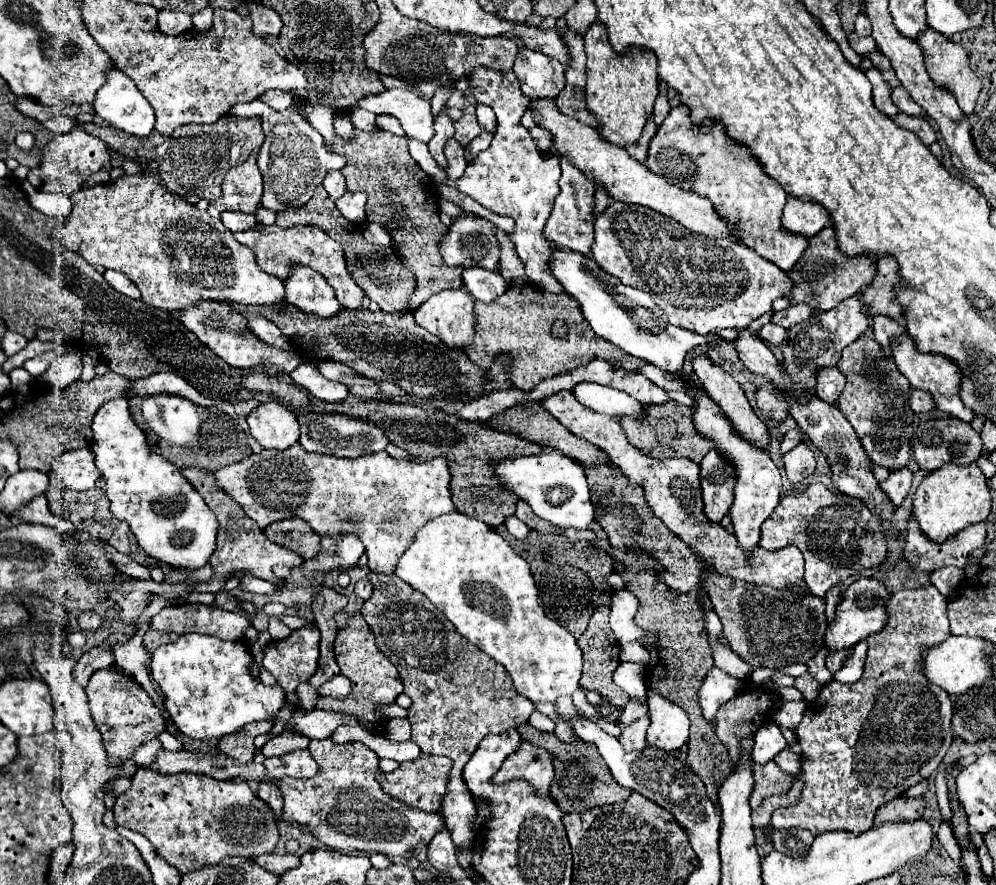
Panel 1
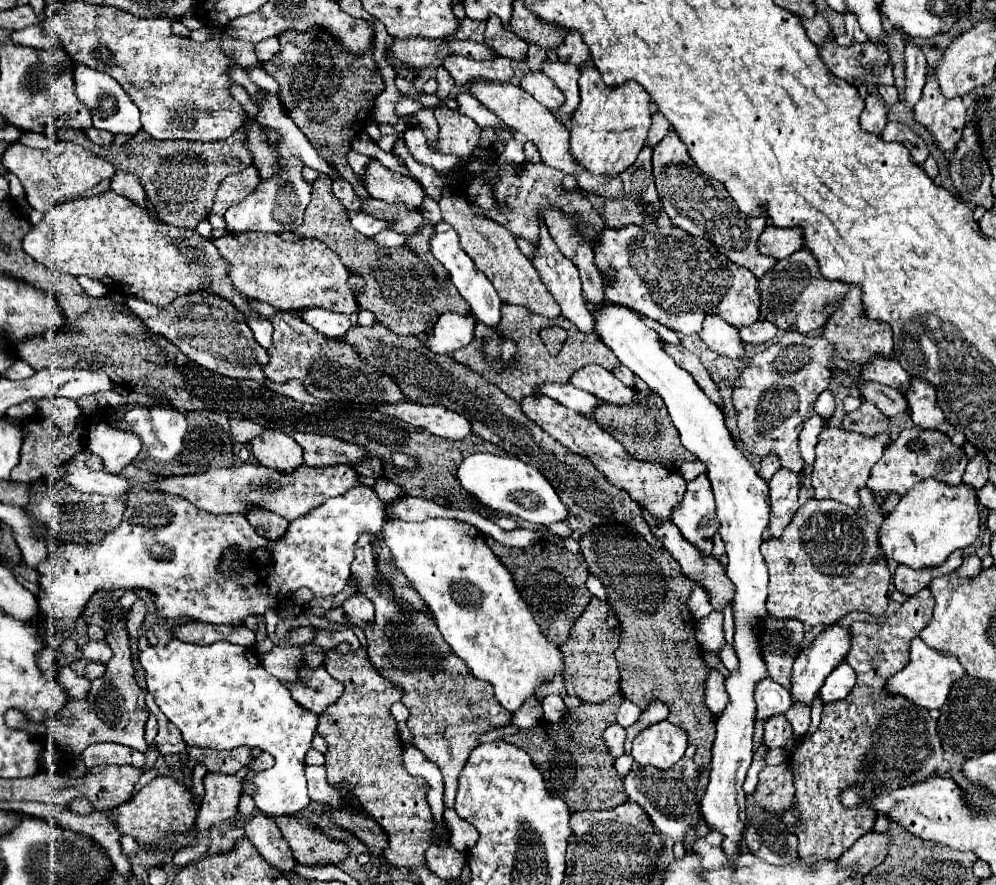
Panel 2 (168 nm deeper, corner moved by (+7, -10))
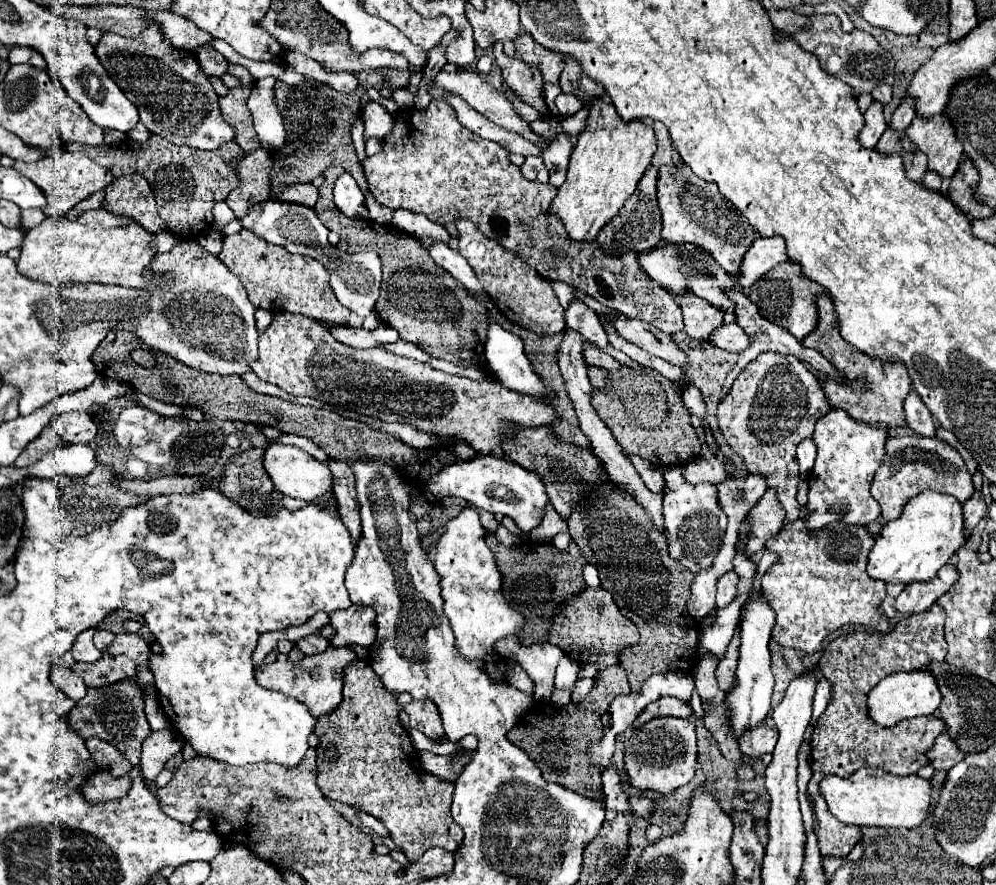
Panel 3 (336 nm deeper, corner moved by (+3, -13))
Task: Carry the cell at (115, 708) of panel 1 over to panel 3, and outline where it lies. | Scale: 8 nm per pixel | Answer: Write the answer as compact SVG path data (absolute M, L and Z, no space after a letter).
M59 663L53 665L53 671L51 671L51 681L55 683L57 689L61 689L65 695L69 695L71 699L79 701L81 697L85 697L85 683L81 681L81 677L77 677L71 669L67 667L61 667Z

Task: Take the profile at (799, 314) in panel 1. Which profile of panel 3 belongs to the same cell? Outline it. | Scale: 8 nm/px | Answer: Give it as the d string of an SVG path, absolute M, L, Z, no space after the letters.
M737 323L717 327L717 329L709 335L707 341L709 341L713 347L725 349L725 351L737 351L737 353L743 353L743 351L749 347L749 337L745 337L743 329L741 329Z

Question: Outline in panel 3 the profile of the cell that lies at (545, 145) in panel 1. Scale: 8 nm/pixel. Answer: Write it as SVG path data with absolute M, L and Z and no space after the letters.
M525 157L525 163L519 169L521 169L523 177L529 181L541 181L541 183L549 181L549 171L543 165L541 157Z

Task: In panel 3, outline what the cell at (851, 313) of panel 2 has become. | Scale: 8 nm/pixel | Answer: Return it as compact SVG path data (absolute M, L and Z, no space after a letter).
M817 295L817 327L801 341L801 345L811 347L819 351L837 371L845 373L845 381L831 379L829 375L819 373L819 383L825 391L825 397L829 399L831 409L845 409L853 419L869 423L869 425L885 425L889 429L905 427L905 411L903 401L911 393L911 379L907 375L905 365L889 365L883 361L873 361L871 357L865 357L865 353L853 349L839 333L837 333L837 317L833 313L833 303L827 295Z

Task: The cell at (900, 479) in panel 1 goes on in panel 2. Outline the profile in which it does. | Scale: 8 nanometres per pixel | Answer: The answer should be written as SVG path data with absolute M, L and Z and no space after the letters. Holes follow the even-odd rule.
M869 488L859 490L859 500L861 508L851 510L849 506L835 500L811 498L797 510L779 538L769 538L761 544L761 554L769 568L767 610L775 618L797 618L809 626L831 626L853 610L869 612L873 616L881 616L887 610L887 588L891 582L891 574L887 568L887 560L879 550L879 528L887 518L887 514L883 512L885 502L877 500ZM789 562L795 564L793 572L787 572Z

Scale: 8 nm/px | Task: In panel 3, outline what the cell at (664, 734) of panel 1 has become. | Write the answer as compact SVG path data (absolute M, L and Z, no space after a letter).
M657 717L641 727L635 727L629 741L625 737L625 773L629 785L637 791L655 791L669 795L677 787L689 783L695 775L697 765L697 735L691 719Z

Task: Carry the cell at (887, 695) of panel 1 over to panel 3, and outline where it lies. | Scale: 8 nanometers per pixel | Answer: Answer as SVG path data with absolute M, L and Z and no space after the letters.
M935 603L925 613L903 617L891 631L887 633L849 633L837 637L827 645L819 659L819 669L827 681L831 681L831 701L825 713L817 719L811 735L811 771L813 777L809 781L809 793L815 801L815 813L819 825L815 827L815 835L819 839L821 855L845 857L855 843L861 839L861 833L853 825L841 825L837 819L829 817L829 809L823 797L817 793L817 785L821 777L827 773L837 773L839 777L849 777L861 767L879 767L897 775L913 775L919 767L929 765L925 761L925 749L933 745L935 737L945 729L945 723L933 715L917 717L909 721L901 721L901 725L893 729L881 729L873 725L865 715L865 701L869 691L887 675L897 671L917 671L927 667L933 661L943 661L947 653L947 641L943 637L943 621L945 613Z

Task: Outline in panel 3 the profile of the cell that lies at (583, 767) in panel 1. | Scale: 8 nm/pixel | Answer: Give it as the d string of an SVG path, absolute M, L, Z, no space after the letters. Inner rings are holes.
M611 665L603 671L603 675L595 681L589 695L583 699L581 705L567 703L565 707L555 707L553 703L535 701L533 709L507 733L507 739L521 747L541 769L545 781L553 781L563 785L569 791L577 791L585 797L597 799L601 793L601 773L589 765L589 753L587 747L593 741L601 739L603 723L601 715L607 713L607 707L611 705L613 697L621 693L629 693L627 675L619 665ZM553 729L553 731L547 731Z

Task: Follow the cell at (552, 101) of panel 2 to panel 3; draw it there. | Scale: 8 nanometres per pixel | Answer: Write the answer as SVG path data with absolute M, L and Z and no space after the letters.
M561 93L555 99L555 105L557 105L557 109L559 109L561 115L575 115L583 107L583 103L577 97L573 97L571 93Z

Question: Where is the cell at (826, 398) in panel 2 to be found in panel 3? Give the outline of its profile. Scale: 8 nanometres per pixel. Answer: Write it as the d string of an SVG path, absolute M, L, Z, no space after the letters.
M831 409L825 417L821 417L821 421L817 421L813 433L813 443L817 447L813 467L815 479L809 479L809 501L805 515L805 525L811 537L835 521L845 525L869 525L881 515L879 503L871 497L869 489L877 465L881 465L887 439L887 429L877 429L863 423L859 425L841 409Z

